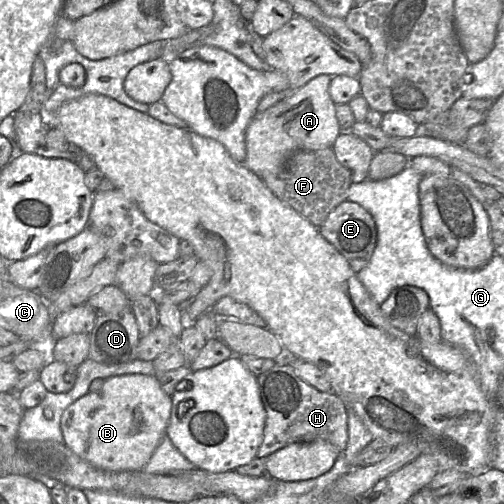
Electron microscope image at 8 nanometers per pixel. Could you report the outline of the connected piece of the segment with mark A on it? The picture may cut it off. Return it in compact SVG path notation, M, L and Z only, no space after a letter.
M328 74L318 75L302 87L290 91L282 101L254 116L246 130L247 155L244 165L248 169L261 179L264 176L277 176L284 170L287 159L295 151L332 148L342 129L336 117L336 104L329 92L331 79L332 76Z

